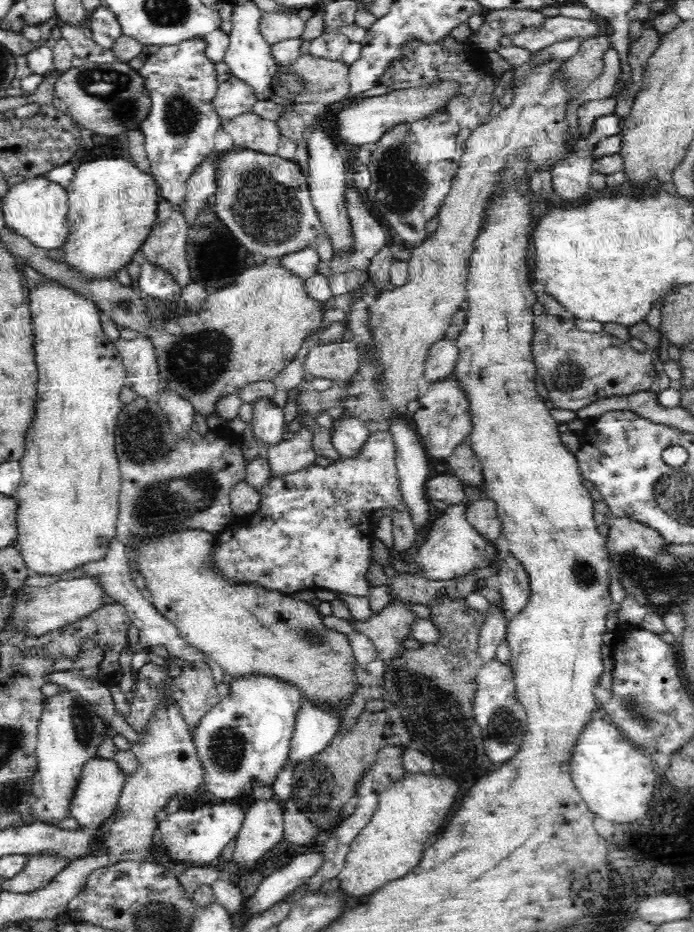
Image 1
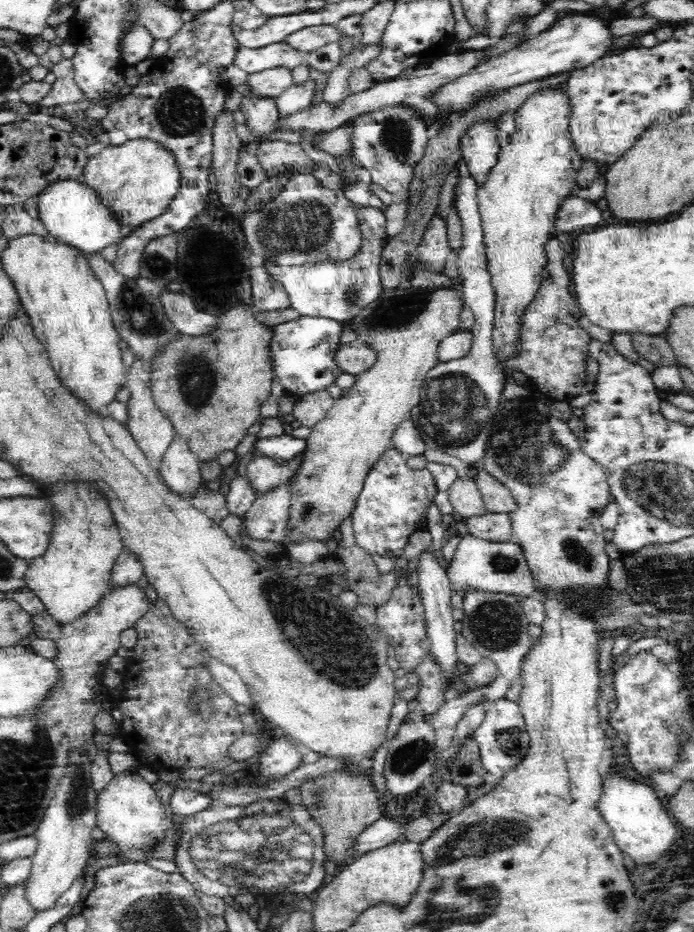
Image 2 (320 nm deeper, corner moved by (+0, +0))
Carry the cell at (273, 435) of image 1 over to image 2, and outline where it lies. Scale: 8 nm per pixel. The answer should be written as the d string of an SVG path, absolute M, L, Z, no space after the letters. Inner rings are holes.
M298 454L296 458L288 460L286 465L280 465L269 456L258 456L247 464L245 477L256 496L260 496L262 492L267 493L277 486L287 484L288 480L295 477L301 467L302 457L302 454Z

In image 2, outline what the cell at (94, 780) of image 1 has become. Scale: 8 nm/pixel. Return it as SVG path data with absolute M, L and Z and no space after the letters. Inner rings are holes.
M137 767L117 775L97 793L97 826L107 834L107 838L124 849L124 856L132 862L146 862L145 852L173 824L173 816L168 802L162 803L152 785L136 772Z

